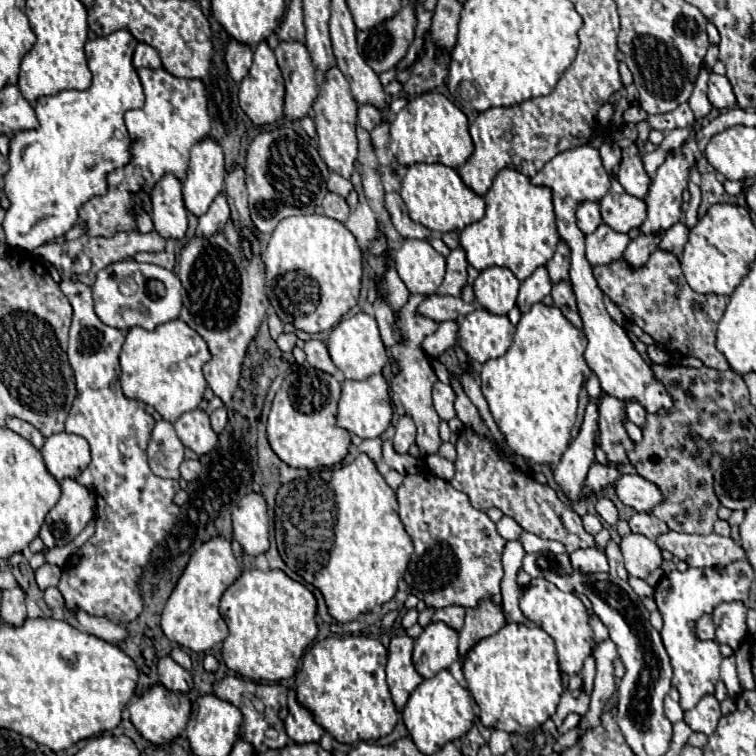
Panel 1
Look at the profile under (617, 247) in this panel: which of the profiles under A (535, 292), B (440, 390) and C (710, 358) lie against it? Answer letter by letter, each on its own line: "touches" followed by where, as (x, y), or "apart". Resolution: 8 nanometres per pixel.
A: apart
B: apart
C: touches (607, 263)

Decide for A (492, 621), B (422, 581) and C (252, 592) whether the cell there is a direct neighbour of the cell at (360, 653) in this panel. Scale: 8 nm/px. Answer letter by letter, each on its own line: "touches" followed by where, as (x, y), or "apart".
A: apart
B: apart
C: touches (302, 656)

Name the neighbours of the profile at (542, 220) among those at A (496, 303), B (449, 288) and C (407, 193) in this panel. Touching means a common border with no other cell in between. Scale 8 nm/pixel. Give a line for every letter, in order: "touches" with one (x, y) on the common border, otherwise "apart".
A: touches (503, 267)
B: touches (465, 254)
C: touches (480, 218)

